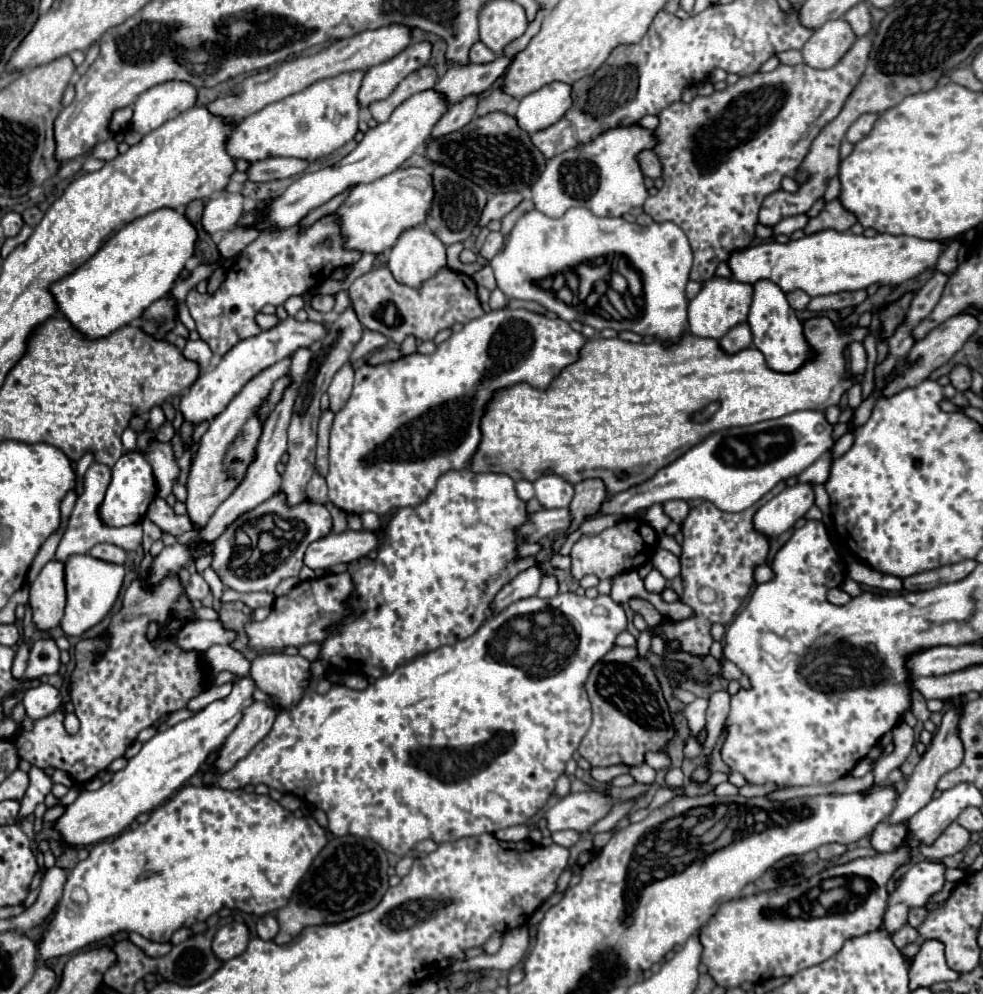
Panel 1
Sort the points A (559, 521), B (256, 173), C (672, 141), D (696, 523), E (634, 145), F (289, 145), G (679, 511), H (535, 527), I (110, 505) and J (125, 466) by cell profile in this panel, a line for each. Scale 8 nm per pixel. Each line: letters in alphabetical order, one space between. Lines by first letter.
A H
B
C
D
E
F
G
I J

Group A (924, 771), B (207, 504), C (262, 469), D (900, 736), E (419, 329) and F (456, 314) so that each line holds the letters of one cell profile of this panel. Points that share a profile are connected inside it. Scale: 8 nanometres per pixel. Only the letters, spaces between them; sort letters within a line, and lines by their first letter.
A
B
C
D
E F

